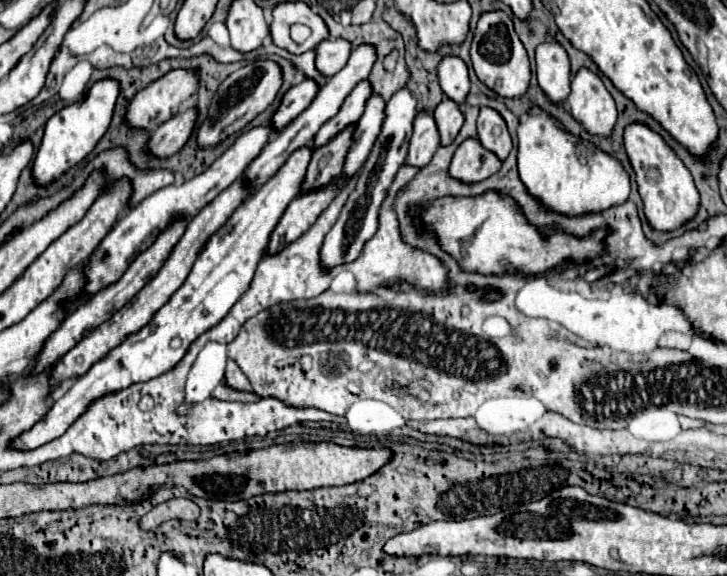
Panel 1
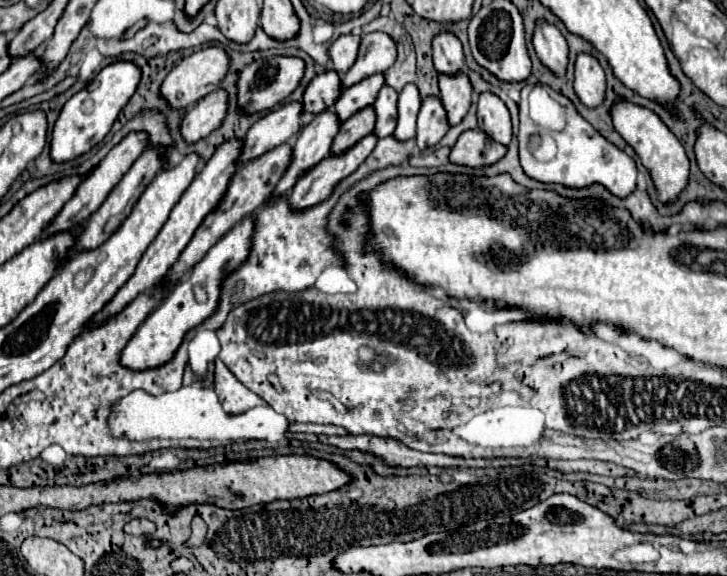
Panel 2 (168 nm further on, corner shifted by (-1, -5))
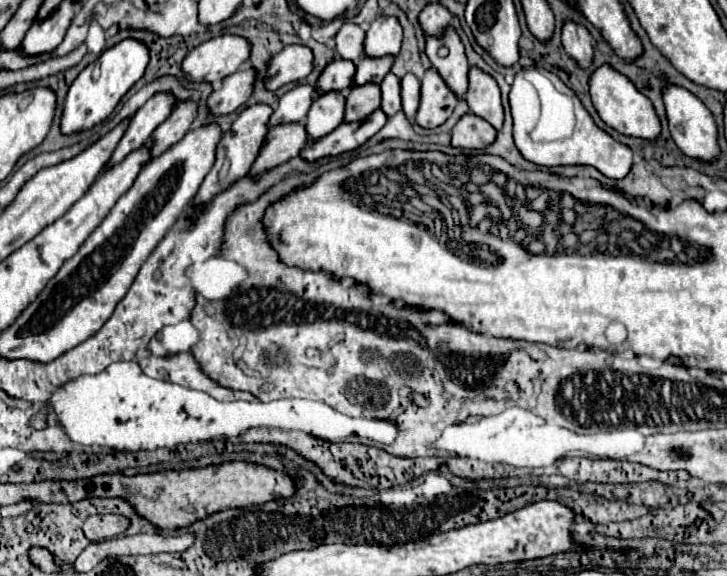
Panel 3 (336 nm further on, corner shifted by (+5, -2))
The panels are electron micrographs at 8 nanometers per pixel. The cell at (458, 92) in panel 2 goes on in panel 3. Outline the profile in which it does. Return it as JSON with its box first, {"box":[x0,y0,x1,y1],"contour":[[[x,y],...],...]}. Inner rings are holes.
{"box":[425,26,469,96],"contour":[[[447,26],[441,36],[425,36],[425,42],[427,42],[425,54],[431,60],[433,68],[443,76],[443,80],[449,84],[449,88],[457,96],[461,96],[467,90],[469,64],[467,64],[467,56],[465,56],[465,46],[463,46],[457,30],[453,26]],[[443,44],[449,48],[447,58],[437,56],[437,50]]]}

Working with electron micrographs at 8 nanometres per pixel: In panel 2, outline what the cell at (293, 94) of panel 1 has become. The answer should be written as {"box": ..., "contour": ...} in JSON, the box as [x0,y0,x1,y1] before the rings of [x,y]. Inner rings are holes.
{"box":[303,71,341,115],"contour":[[[325,71],[313,77],[303,93],[303,113],[317,115],[329,109],[341,95],[341,79],[335,71]]]}

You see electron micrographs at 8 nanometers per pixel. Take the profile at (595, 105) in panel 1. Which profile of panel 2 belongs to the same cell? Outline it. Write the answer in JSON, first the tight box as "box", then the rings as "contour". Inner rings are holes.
{"box":[573,53,605,109],"contour":[[[587,53],[577,57],[573,89],[579,101],[589,109],[595,109],[605,101],[605,73],[595,57]]]}

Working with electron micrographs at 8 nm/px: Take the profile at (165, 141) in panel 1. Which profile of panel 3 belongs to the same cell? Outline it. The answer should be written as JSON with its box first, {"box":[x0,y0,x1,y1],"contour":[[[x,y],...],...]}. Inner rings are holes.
{"box":[209,68,257,114],"contour":[[[245,68],[239,70],[231,76],[227,76],[223,80],[223,88],[215,90],[209,98],[209,110],[213,114],[229,114],[235,112],[239,106],[243,106],[251,92],[253,92],[253,84],[257,78],[257,70],[255,68]]]}

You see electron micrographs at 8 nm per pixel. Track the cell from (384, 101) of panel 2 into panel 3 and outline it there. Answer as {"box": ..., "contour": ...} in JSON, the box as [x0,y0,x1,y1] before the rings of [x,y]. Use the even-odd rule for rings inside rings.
{"box":[381,72,401,116],"contour":[[[389,72],[385,80],[381,82],[381,92],[383,92],[381,110],[387,116],[393,116],[395,112],[399,112],[401,110],[401,82],[393,72]]]}

